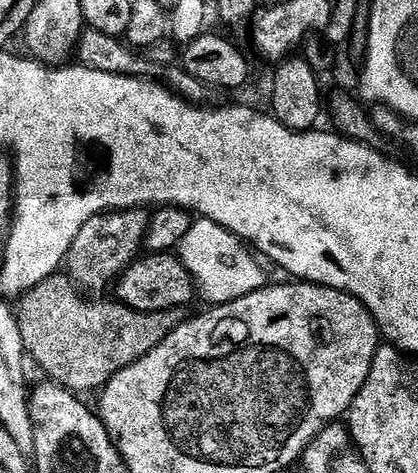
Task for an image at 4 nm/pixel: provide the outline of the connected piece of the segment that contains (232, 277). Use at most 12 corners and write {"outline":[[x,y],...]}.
{"outline":[[204,218],[184,229],[179,259],[206,305],[266,287],[262,261],[237,253]]}

